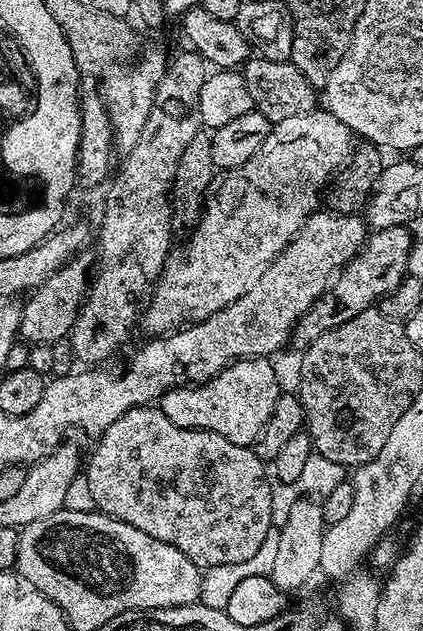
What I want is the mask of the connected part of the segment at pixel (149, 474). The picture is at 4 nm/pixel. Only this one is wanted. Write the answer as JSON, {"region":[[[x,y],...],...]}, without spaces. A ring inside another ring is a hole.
{"region":[[[145,406],[142,408],[131,408],[126,410],[106,431],[99,433],[96,449],[92,452],[92,457],[86,460],[86,475],[90,482],[90,494],[94,494],[96,508],[103,512],[105,516],[112,516],[116,520],[126,522],[134,526],[134,530],[142,530],[142,534],[150,534],[150,538],[158,538],[158,542],[173,544],[190,562],[194,562],[201,570],[207,570],[214,566],[226,566],[234,562],[244,562],[246,558],[252,558],[258,554],[258,546],[266,542],[266,534],[273,531],[272,524],[272,484],[270,472],[266,469],[265,461],[258,458],[258,454],[247,444],[235,444],[230,442],[230,438],[222,438],[222,434],[209,432],[206,428],[183,428],[174,426],[170,418],[161,412],[159,407]]]}

